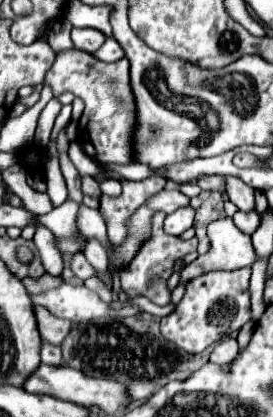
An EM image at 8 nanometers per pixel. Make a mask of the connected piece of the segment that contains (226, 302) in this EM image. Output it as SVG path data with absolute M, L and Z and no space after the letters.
M239 268L233 272L209 272L193 278L185 286L185 294L175 310L161 318L163 338L189 354L197 354L225 338L237 314L245 314L245 322L249 322L249 276L251 268Z

